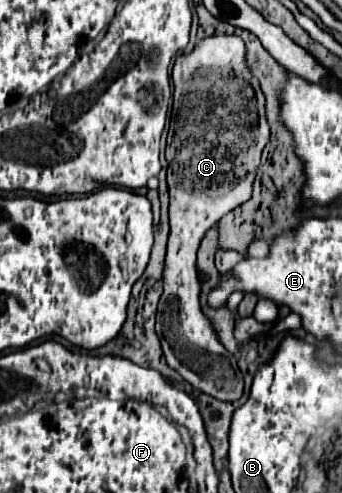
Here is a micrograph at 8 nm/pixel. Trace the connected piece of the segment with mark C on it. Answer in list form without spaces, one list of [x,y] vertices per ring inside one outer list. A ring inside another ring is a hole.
[[[207,36],[197,42],[193,52],[179,54],[171,72],[173,78],[173,108],[171,128],[167,134],[165,160],[169,162],[167,186],[169,186],[169,242],[163,266],[163,294],[157,306],[157,336],[163,346],[167,366],[177,370],[195,390],[213,396],[221,402],[235,402],[243,394],[243,374],[233,354],[229,354],[217,340],[211,322],[205,318],[199,306],[199,278],[195,268],[195,254],[205,232],[215,226],[225,214],[245,204],[253,194],[253,180],[259,168],[261,152],[269,142],[269,124],[265,116],[265,94],[259,88],[257,78],[251,74],[245,58],[245,42],[239,36]],[[183,186],[193,194],[199,194],[199,202],[179,202],[177,188]]]

